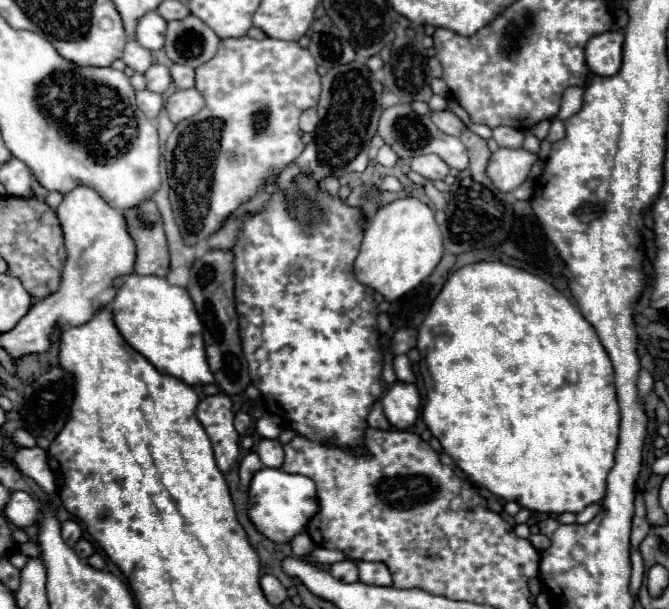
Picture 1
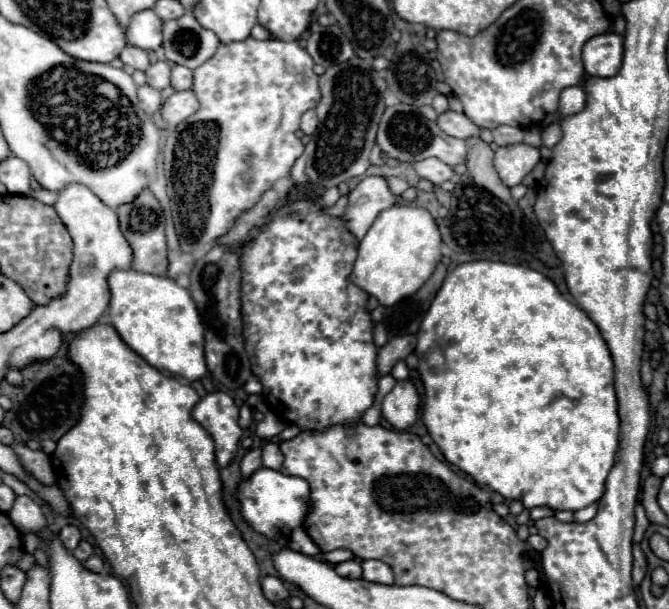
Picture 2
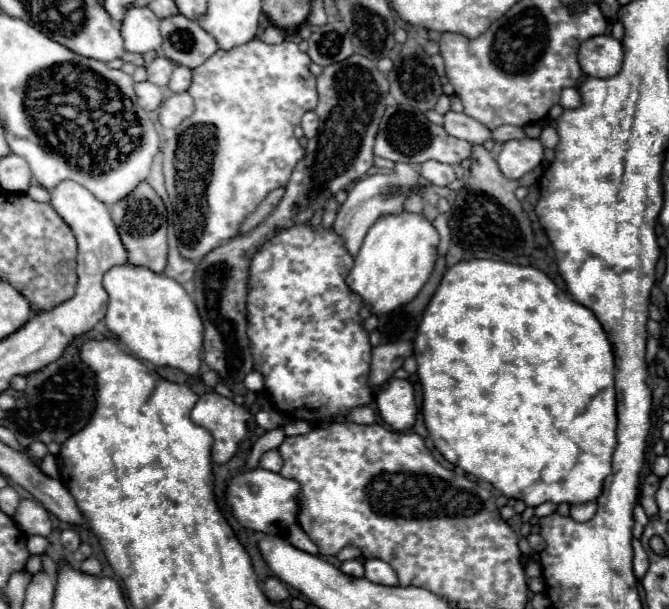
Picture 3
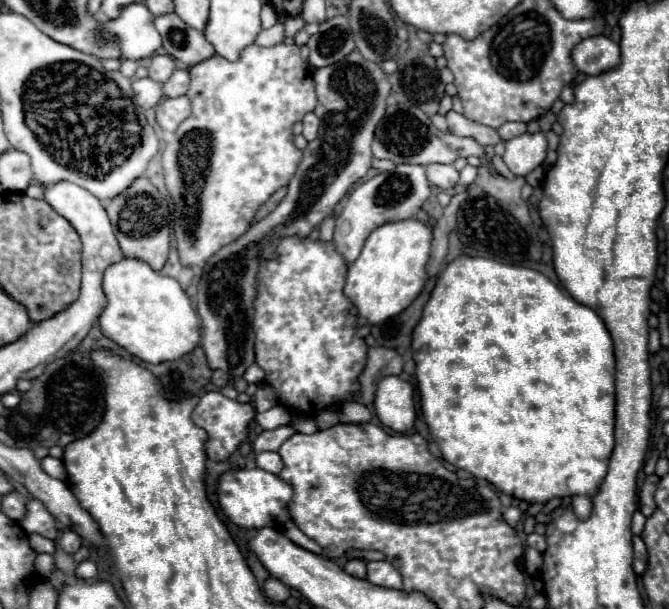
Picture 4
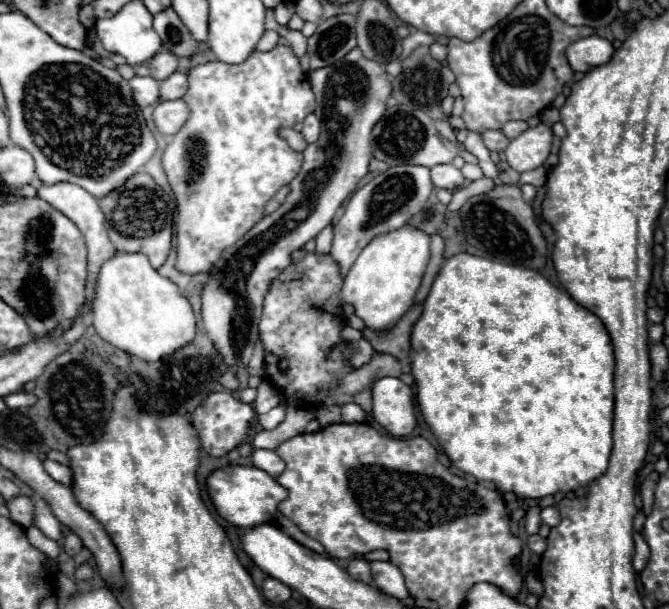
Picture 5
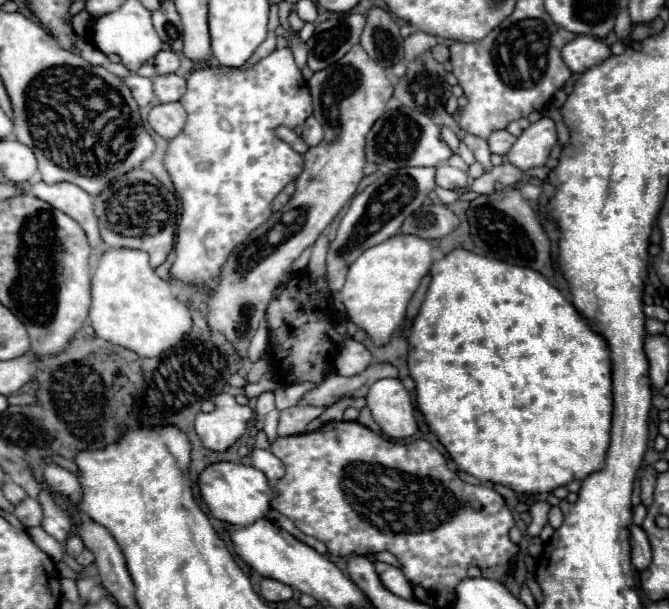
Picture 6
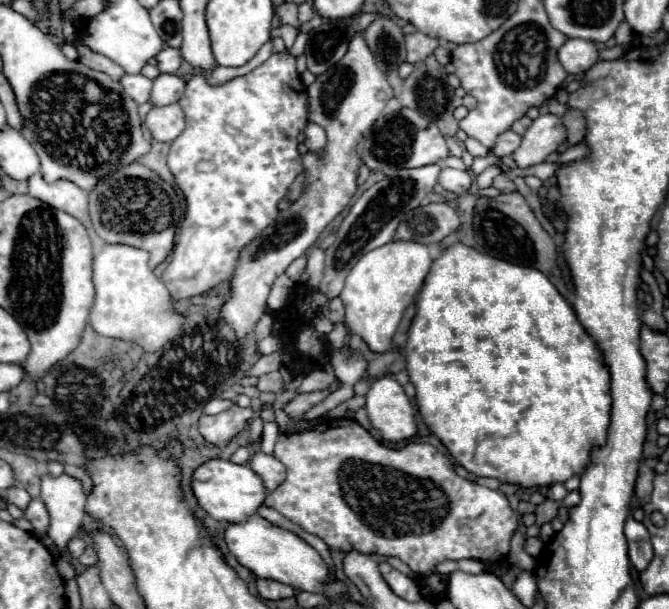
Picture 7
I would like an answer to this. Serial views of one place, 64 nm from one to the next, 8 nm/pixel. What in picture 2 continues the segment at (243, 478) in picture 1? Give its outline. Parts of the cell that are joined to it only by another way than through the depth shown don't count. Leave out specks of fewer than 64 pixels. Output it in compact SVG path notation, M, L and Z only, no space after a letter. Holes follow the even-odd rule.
M252 448L240 462L240 472L242 472L242 478L250 478L258 468L262 466L262 460L260 460L260 448Z

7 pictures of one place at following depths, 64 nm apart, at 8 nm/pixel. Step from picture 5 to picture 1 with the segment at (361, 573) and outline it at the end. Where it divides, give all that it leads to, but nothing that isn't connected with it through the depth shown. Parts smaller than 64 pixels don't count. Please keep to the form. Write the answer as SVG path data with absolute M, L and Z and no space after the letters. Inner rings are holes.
M342 560L330 566L330 574L342 582L358 582L358 568L352 560Z

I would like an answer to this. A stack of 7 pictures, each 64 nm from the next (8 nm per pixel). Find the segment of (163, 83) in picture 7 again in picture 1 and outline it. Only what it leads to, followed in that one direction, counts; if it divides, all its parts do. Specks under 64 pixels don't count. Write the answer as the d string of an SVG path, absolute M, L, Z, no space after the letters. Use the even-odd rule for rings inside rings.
M172 64L170 74L172 74L172 80L174 80L176 88L192 88L194 86L194 70L188 68L188 66Z

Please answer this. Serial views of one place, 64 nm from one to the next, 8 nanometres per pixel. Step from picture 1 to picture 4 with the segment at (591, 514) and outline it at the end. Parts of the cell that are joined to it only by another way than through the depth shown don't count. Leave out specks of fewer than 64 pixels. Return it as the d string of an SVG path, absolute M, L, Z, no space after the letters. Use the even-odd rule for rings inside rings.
M574 496L571 499L571 506L576 516L581 519L587 519L592 511L592 500L586 496Z

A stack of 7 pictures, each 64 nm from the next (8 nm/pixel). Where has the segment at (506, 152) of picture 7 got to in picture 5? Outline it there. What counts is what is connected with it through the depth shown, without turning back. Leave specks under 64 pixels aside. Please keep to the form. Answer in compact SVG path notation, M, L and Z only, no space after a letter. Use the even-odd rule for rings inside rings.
M484 130L484 132L480 132L480 136L482 136L486 148L488 150L496 150L496 152L504 150L508 146L508 142L510 142L500 130Z

